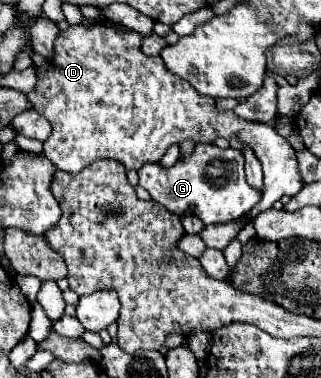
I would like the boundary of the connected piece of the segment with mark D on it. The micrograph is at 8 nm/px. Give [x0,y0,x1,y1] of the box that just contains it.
[28,19,304,251]

